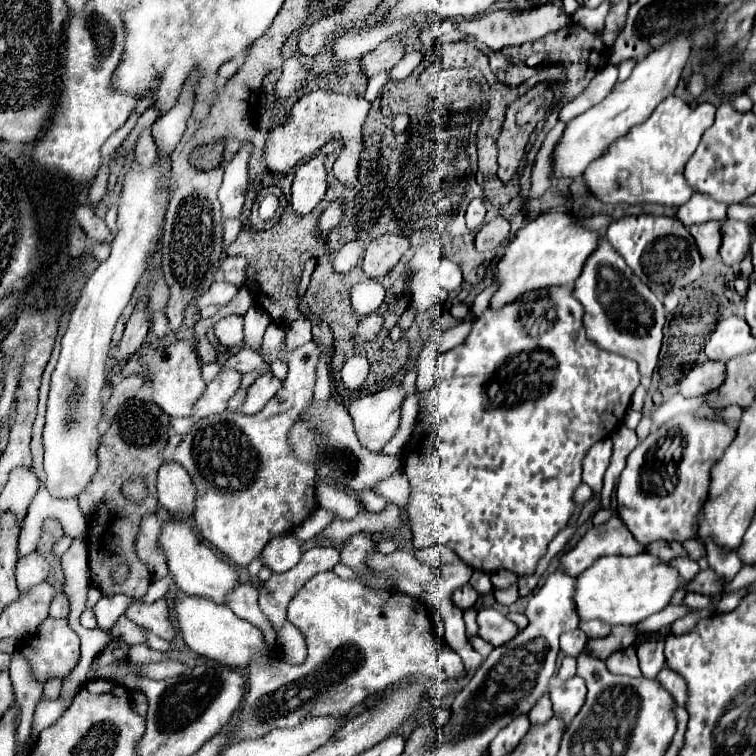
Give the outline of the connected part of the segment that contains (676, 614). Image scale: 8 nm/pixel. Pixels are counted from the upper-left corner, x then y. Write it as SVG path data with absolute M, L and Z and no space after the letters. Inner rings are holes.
M677 604L677 606L665 606L661 612L649 616L647 620L639 622L637 626L641 628L641 632L659 632L663 628L669 628L675 620L685 618L689 612L693 612L693 608L687 608L685 604Z

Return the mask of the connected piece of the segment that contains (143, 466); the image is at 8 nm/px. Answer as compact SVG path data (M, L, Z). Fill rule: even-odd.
M137 398L129 400L115 416L111 428L105 432L103 442L99 446L99 468L85 492L79 496L79 506L83 512L93 508L93 516L89 522L89 570L93 584L103 594L127 594L133 598L141 598L147 594L149 572L145 564L135 558L135 534L139 528L139 520L145 514L153 514L157 506L155 494L155 478L159 466L165 462L163 448L169 438L169 416L163 414L153 402L141 402ZM129 478L145 478L147 482L147 498L141 504L119 496L119 490ZM117 564L129 566L129 576L125 580L113 580L113 570Z

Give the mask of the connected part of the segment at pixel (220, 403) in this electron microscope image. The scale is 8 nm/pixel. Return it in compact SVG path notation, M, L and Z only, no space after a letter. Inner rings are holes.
M221 368L217 378L207 384L205 394L195 404L195 418L221 414L227 410L229 398L241 388L241 374L231 368Z

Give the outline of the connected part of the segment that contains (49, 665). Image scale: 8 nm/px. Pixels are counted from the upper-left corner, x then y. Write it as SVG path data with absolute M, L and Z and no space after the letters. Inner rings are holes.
M47 618L37 634L21 648L31 662L35 678L41 682L49 676L65 678L79 662L79 636L69 628L65 618Z

